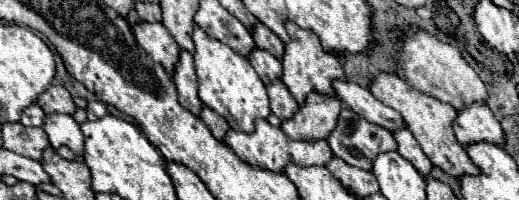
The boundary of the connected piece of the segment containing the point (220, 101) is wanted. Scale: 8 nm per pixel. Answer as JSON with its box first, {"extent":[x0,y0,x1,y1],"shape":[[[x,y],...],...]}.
{"extent":[193,25,271,131],"shape":[[[195,25],[193,29],[193,41],[195,71],[199,79],[199,99],[203,101],[203,105],[211,107],[221,117],[225,117],[229,127],[235,127],[237,131],[253,131],[253,121],[257,117],[267,119],[271,113],[263,81],[251,67],[247,57],[241,57],[229,45],[223,45],[219,39],[209,37],[199,25]]]}

